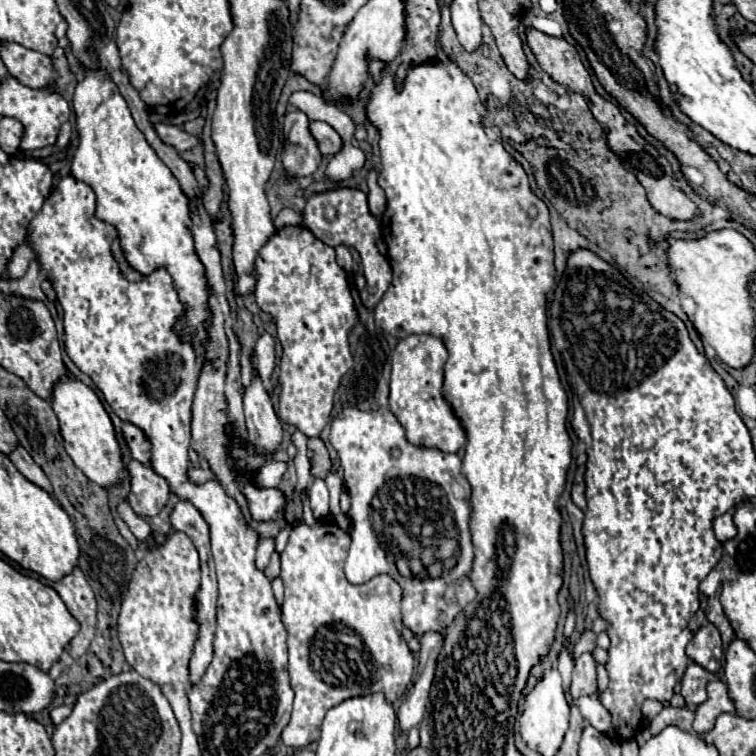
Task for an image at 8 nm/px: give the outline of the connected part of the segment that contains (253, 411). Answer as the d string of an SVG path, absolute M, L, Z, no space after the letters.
M252 367L252 383L246 387L242 399L250 441L258 447L258 451L274 453L278 443L282 441L282 427L254 367Z

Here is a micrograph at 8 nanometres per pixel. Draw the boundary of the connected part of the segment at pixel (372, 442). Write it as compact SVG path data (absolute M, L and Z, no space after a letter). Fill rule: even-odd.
M346 407L334 421L332 421L332 431L330 431L330 443L338 451L340 465L344 469L344 481L346 489L350 495L350 509L348 517L352 521L352 545L346 557L346 577L348 581L360 585L368 581L374 575L386 573L390 575L400 587L402 587L402 619L408 629L412 629L414 635L426 633L426 631L442 631L444 625L450 625L454 617L472 601L476 591L472 589L472 583L468 581L468 569L472 567L472 539L470 539L470 529L468 529L468 519L470 519L470 485L460 473L462 459L458 453L440 453L438 449L420 449L414 447L406 441L404 427L396 421L396 417L390 413L390 409L376 409L376 411L360 411L356 407ZM392 477L392 491L398 491L400 501L410 501L410 521L420 527L420 537L430 537L430 547L432 547L432 563L424 567L424 573L420 579L414 577L402 577L396 571L396 565L388 559L384 549L380 547L378 537L374 535L374 527L370 523L370 503L376 491Z

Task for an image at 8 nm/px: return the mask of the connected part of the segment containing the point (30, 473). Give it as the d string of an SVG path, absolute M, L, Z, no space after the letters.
M18 447L14 453L10 453L10 461L16 465L16 469L18 469L26 479L30 479L34 485L42 487L44 491L48 491L48 493L54 497L52 485L50 485L48 477L46 477L44 471L32 461L32 457L28 455L28 451L26 451L24 447Z

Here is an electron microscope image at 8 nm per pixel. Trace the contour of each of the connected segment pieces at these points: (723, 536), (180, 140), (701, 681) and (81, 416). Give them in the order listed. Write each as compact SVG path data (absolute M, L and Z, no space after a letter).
M724 513L720 517L716 517L714 521L714 535L720 543L730 541L732 537L736 537L736 525L732 521L732 513Z
M158 123L154 125L156 127L156 133L160 135L160 139L172 147L176 147L178 151L186 151L186 149L194 149L196 145L200 145L200 139L186 133L184 129L180 127L174 127L174 125L164 125L164 123Z
M690 663L682 677L682 691L680 691L688 707L696 707L706 701L706 683L708 683L708 671L698 663Z
M68 373L64 379L60 379L54 385L50 403L60 421L60 435L64 439L64 449L74 461L74 465L90 481L98 483L100 487L120 483L122 481L122 451L116 441L114 425L104 405L100 403L98 395L88 385L84 385L82 381L78 381L74 375Z

